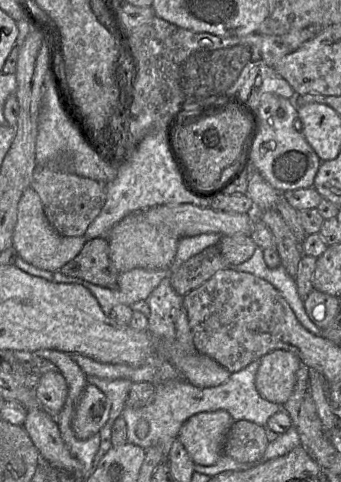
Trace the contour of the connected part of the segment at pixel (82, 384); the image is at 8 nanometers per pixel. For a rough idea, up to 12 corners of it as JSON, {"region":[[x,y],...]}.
{"region":[[34,353],[51,361],[67,382],[68,395],[56,422],[63,441],[78,445],[71,421],[87,385],[71,354]]}

